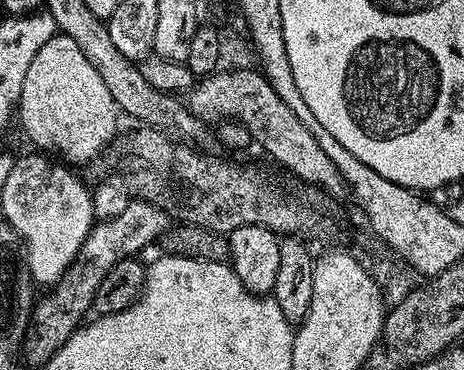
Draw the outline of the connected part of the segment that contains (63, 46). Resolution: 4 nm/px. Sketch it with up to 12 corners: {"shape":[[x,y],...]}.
{"shape":[[61,32],[25,86],[64,88],[63,159],[94,159],[115,138],[102,74]]}

